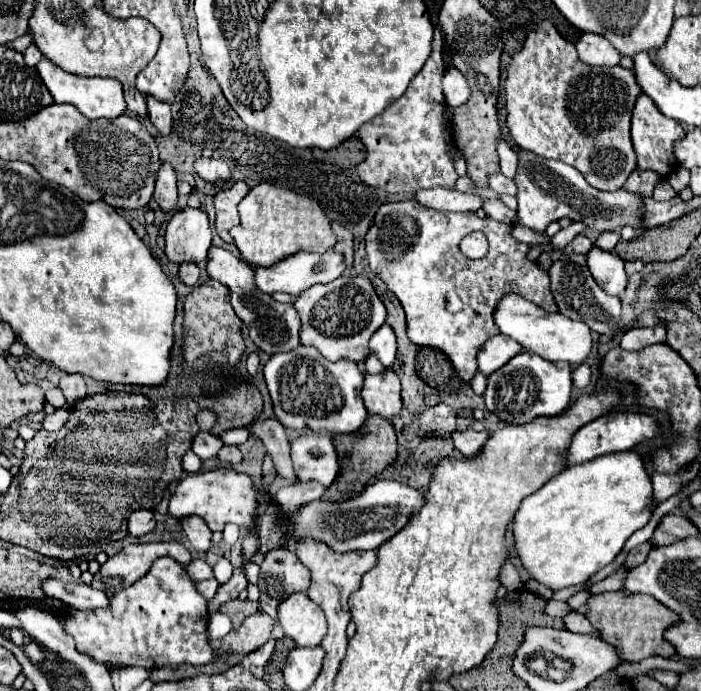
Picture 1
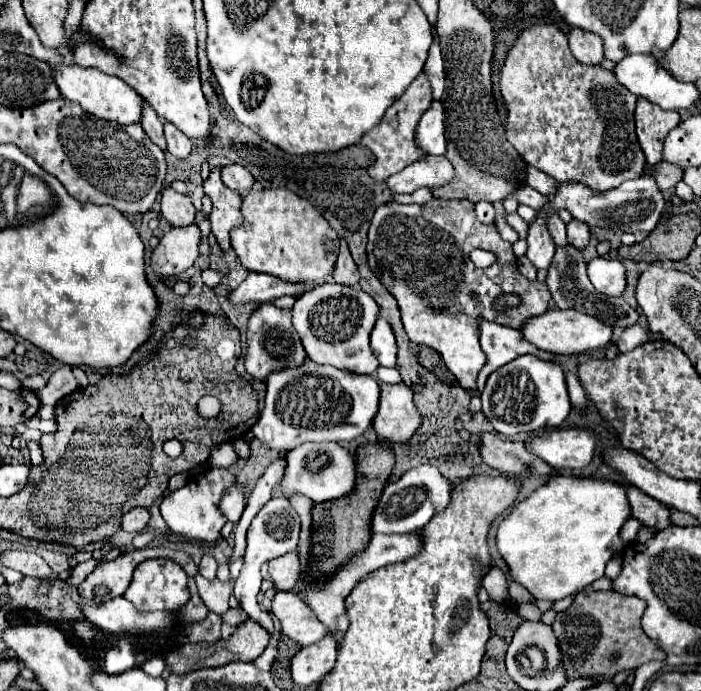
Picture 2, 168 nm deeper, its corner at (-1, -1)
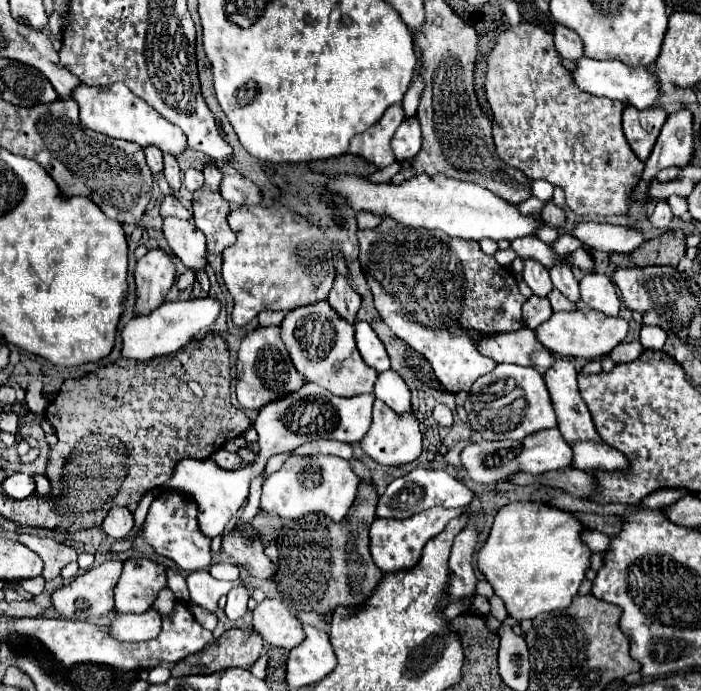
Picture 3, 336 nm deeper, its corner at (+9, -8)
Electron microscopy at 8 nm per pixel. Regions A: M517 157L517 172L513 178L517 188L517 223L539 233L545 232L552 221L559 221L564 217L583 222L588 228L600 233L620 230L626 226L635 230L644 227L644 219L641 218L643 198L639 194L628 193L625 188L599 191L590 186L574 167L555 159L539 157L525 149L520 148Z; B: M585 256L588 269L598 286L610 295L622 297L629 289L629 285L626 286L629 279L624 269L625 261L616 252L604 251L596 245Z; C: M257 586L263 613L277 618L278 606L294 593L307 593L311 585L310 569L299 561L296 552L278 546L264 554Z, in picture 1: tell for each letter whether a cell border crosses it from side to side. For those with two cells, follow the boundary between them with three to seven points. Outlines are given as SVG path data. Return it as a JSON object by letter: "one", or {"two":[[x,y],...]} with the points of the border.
{"A":"one","B":"one","C":"one"}

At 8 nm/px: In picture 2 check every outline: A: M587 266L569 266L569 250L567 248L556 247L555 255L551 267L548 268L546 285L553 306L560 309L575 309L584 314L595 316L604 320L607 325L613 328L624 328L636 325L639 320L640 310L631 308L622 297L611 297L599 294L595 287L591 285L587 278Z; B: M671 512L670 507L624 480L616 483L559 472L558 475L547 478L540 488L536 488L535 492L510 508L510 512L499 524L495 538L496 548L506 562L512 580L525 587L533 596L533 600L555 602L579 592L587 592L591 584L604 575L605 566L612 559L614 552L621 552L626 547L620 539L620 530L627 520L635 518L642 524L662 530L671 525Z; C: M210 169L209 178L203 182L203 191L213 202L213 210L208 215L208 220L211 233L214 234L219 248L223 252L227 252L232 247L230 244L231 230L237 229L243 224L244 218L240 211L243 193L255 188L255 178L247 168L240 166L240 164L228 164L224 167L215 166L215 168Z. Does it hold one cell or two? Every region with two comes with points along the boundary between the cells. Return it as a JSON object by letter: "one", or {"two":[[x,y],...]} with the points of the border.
{"A":"one","B":{"two":[[619,482],[626,494],[630,507],[630,517]]},"C":{"two":[[222,167],[220,172],[222,182],[242,194]]}}

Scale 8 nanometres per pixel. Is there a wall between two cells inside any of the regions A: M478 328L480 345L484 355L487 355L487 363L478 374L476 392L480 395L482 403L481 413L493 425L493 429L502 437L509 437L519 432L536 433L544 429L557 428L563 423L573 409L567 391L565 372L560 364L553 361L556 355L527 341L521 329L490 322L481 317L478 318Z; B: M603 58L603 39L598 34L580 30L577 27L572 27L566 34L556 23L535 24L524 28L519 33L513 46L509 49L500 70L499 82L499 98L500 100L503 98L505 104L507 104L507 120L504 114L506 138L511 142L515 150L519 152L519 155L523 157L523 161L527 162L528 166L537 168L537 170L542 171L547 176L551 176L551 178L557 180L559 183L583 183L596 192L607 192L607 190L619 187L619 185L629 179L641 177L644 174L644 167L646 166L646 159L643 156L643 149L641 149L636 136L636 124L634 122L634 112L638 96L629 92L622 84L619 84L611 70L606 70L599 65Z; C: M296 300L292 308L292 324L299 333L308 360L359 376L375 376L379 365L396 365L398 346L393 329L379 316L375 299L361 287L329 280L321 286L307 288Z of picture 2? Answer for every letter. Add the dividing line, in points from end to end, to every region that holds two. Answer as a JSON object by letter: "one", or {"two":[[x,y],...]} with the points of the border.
{"A":{"two":[[552,361],[532,354],[519,355],[495,369],[486,378],[483,389],[478,393]]},"B":{"two":[[567,34],[570,52],[582,63],[598,65]]},"C":{"two":[[379,316],[370,331],[369,345],[380,364]]}}

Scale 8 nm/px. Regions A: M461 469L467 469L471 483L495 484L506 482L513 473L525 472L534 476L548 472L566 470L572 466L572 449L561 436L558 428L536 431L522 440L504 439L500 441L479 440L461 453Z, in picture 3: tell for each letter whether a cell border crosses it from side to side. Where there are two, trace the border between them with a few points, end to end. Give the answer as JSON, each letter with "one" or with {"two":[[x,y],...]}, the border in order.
{"A":"one"}

